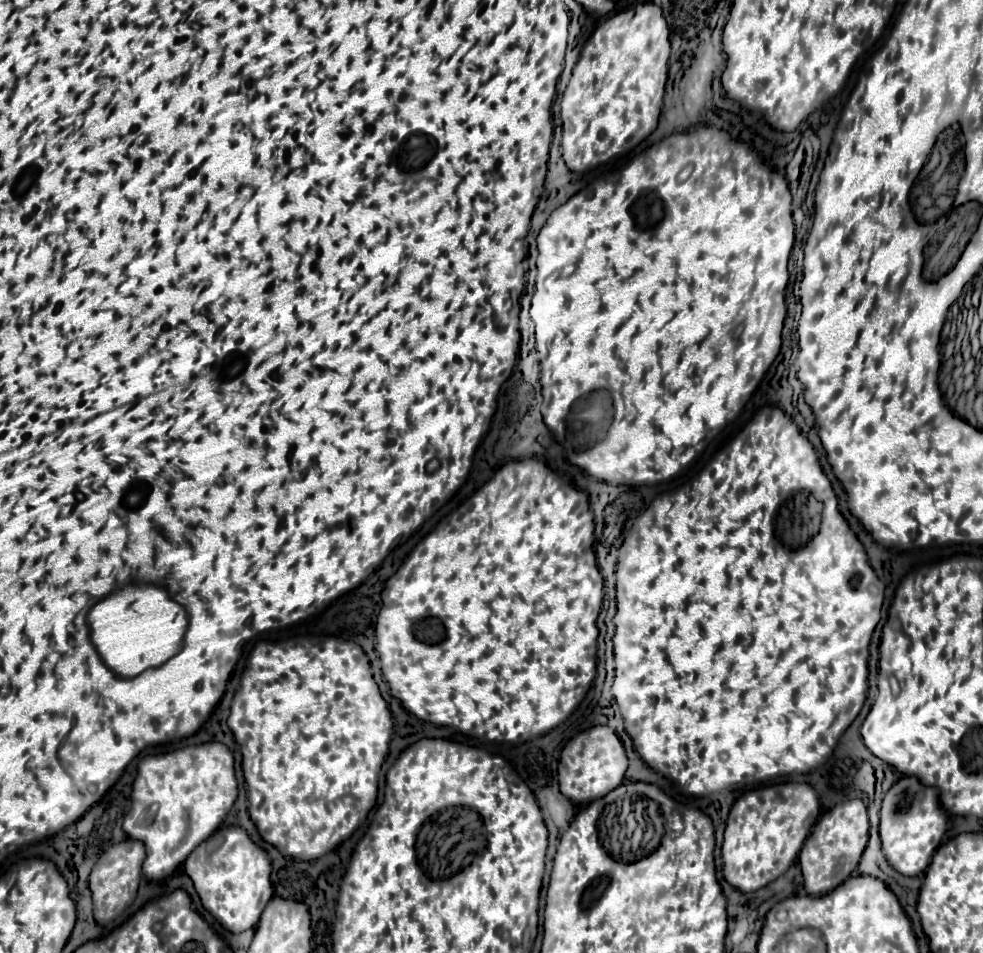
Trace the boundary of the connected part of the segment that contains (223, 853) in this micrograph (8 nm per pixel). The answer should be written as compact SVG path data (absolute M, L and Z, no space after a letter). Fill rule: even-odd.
M222 827L206 843L202 843L184 863L186 875L192 879L204 909L230 933L254 929L268 901L272 899L270 859L264 849L252 843L240 827ZM210 853L210 857L206 857Z

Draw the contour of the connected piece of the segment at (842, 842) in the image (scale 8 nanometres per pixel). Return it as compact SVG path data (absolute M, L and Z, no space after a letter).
M862 799L840 803L828 813L824 813L820 821L814 825L814 831L810 833L810 837L806 839L798 859L804 875L806 893L814 897L826 895L832 889L836 889L840 883L844 883L858 867L862 851L866 849L866 843L868 843L868 813Z

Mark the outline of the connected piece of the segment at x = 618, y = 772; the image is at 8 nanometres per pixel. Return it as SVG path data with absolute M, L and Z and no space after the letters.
M598 725L588 731L578 733L566 743L558 763L558 783L560 793L576 805L588 805L594 799L602 799L616 787L624 783L624 773L628 769L628 757L614 729L608 725Z

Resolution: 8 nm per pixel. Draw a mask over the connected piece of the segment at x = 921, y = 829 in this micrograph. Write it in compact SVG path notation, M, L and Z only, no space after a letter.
M902 777L886 793L880 811L880 841L888 863L906 877L918 877L930 865L934 851L946 833L946 813L938 803L938 791L918 783L914 777Z

